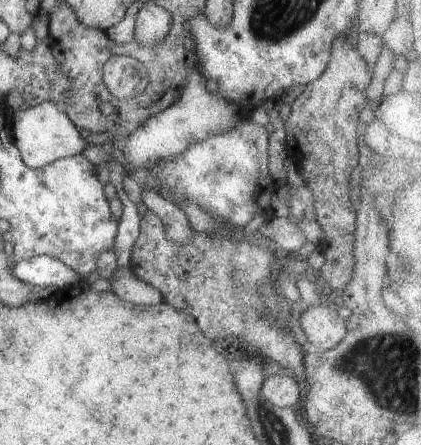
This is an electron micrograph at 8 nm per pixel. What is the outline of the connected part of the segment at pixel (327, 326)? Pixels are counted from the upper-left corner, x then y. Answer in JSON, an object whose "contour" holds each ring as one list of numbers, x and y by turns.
{"contour":[[325,303,303,308,300,326,318,351,334,348,347,333,347,321]]}

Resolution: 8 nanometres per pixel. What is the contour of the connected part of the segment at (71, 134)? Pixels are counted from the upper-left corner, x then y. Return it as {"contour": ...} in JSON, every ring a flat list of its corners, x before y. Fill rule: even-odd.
{"contour":[[42,101,36,106,23,107,10,113,14,144,20,149,24,162,33,169,41,169,62,157,82,153,90,144,86,137,82,137,64,109,52,101]]}

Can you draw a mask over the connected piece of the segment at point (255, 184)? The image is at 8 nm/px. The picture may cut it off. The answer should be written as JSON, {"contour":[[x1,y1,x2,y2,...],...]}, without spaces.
{"contour":[[243,117,230,132,219,133,214,137,208,137,203,141,191,144,183,153,174,158,155,163,148,166,151,175,156,176,168,190,172,191,175,198,188,198,196,203,194,206,201,207,208,214,215,217,220,225,228,222,228,228,242,232,246,226,260,210,265,209,268,217,274,216,274,210,270,206,270,198,279,187,270,177,268,171,268,138,270,133,266,127]]}

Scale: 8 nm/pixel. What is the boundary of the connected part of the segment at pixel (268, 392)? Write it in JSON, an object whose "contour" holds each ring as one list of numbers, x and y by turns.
{"contour":[[283,372,264,380,260,394,273,405,290,409,297,408,297,402,300,400,300,385,296,377]]}

